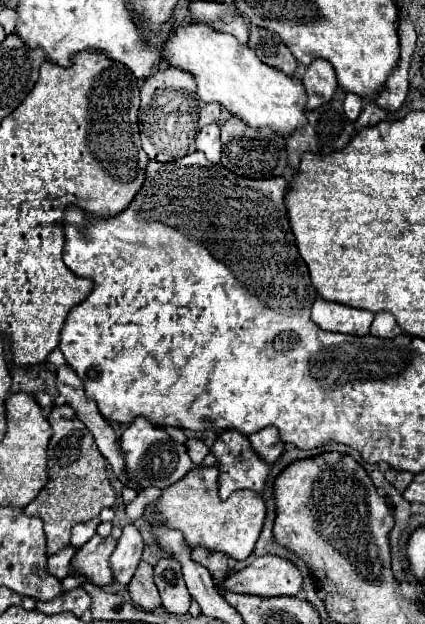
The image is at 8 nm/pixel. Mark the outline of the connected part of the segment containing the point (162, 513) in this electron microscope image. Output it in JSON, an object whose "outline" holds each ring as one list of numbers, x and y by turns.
{"outline":[[194,467,182,477,182,481,176,481,162,491,154,511,158,513,164,527,182,531,184,541,192,549,206,547,208,551,224,553,230,559,246,559,252,553,264,523,264,501,252,491,234,491,226,501,222,501,216,479,216,467]]}

